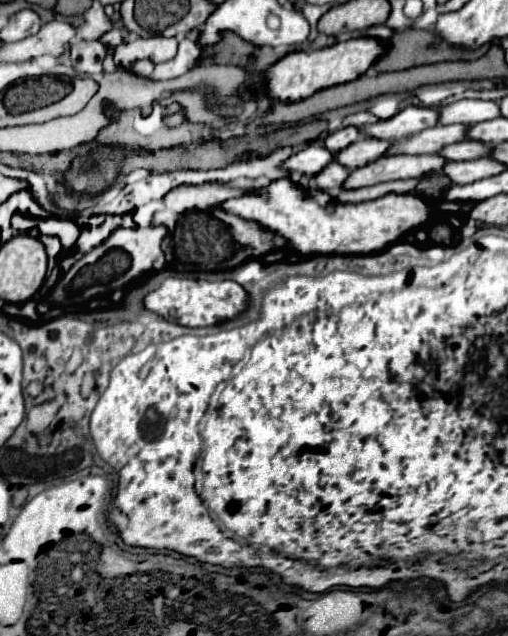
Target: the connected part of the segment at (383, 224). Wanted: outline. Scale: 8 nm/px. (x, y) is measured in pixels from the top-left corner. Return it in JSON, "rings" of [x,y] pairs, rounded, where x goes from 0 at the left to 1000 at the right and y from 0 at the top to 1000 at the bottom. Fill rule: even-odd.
{"rings":[[[567,280],[539,283],[504,305],[457,311],[437,327],[559,371],[594,399],[736,399],[772,387],[795,365],[839,352],[850,336],[850,324],[819,305],[760,305],[728,318],[669,321],[650,305],[594,299]]]}

